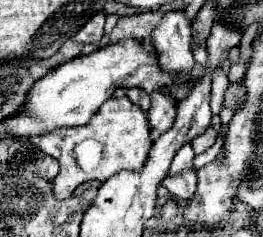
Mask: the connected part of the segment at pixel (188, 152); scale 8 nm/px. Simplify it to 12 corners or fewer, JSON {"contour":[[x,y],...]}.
{"contour":[[184,145],[174,155],[168,175],[192,167],[194,149]]}

